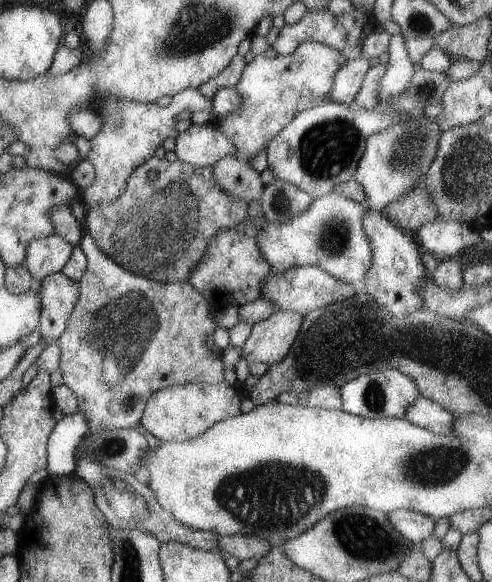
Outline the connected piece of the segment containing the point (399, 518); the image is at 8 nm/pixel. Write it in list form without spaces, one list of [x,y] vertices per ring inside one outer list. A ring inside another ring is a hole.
[[[397,509],[386,514],[392,528],[410,544],[421,544],[423,540],[433,537],[436,528],[436,520],[430,516],[424,516],[420,512],[408,509]]]

